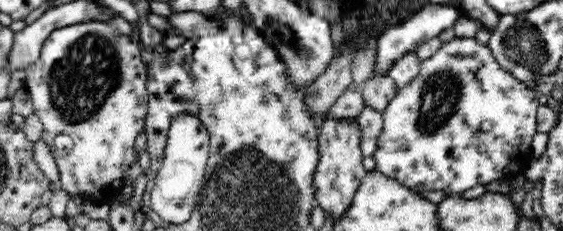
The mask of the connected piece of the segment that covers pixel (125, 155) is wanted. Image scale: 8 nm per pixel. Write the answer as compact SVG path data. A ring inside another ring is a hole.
M82 22L70 24L58 29L55 29L47 40L44 41L39 59L27 66L25 72L25 87L31 100L33 101L34 114L39 117L43 124L43 133L41 139L47 143L51 150L52 156L58 167L59 187L68 191L72 197L80 199L88 199L93 202L109 203L113 197L119 194L123 186L123 181L127 171L131 169L135 159L135 141L139 134L144 131L144 120L148 111L148 102L150 99L147 92L146 83L146 61L143 55L146 55L143 45L135 43L135 39L131 39L129 35L115 35L116 29L112 24L106 22Z

